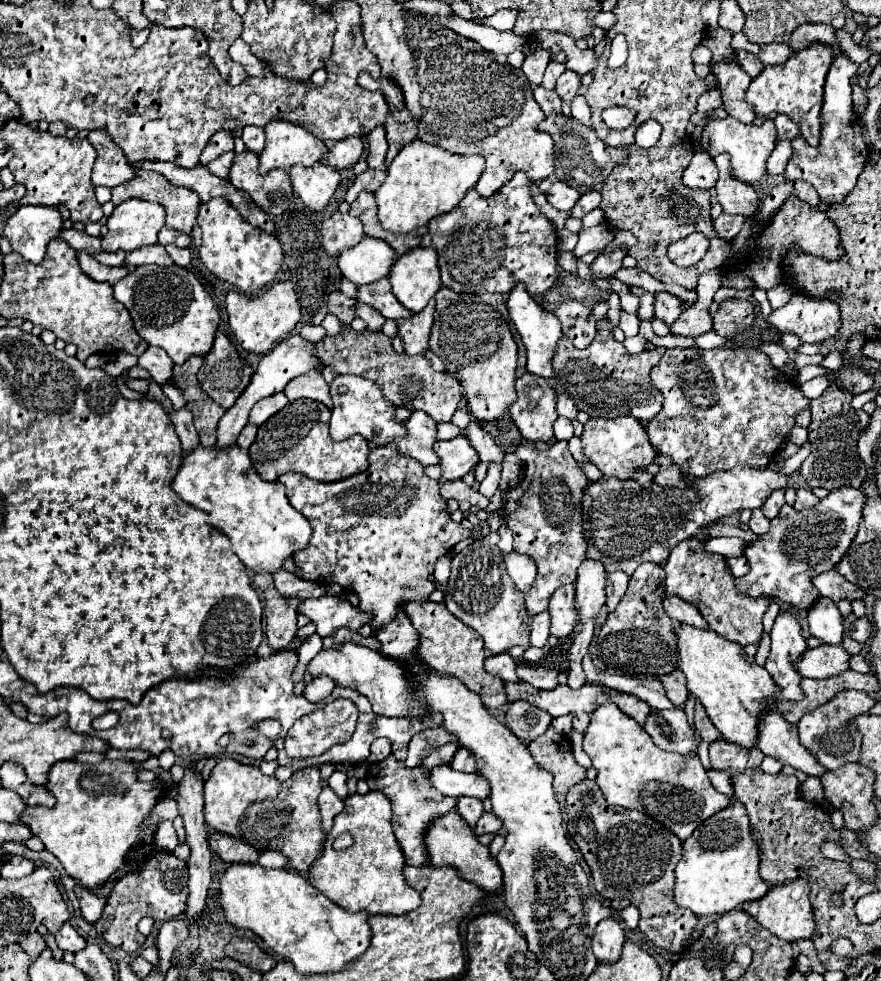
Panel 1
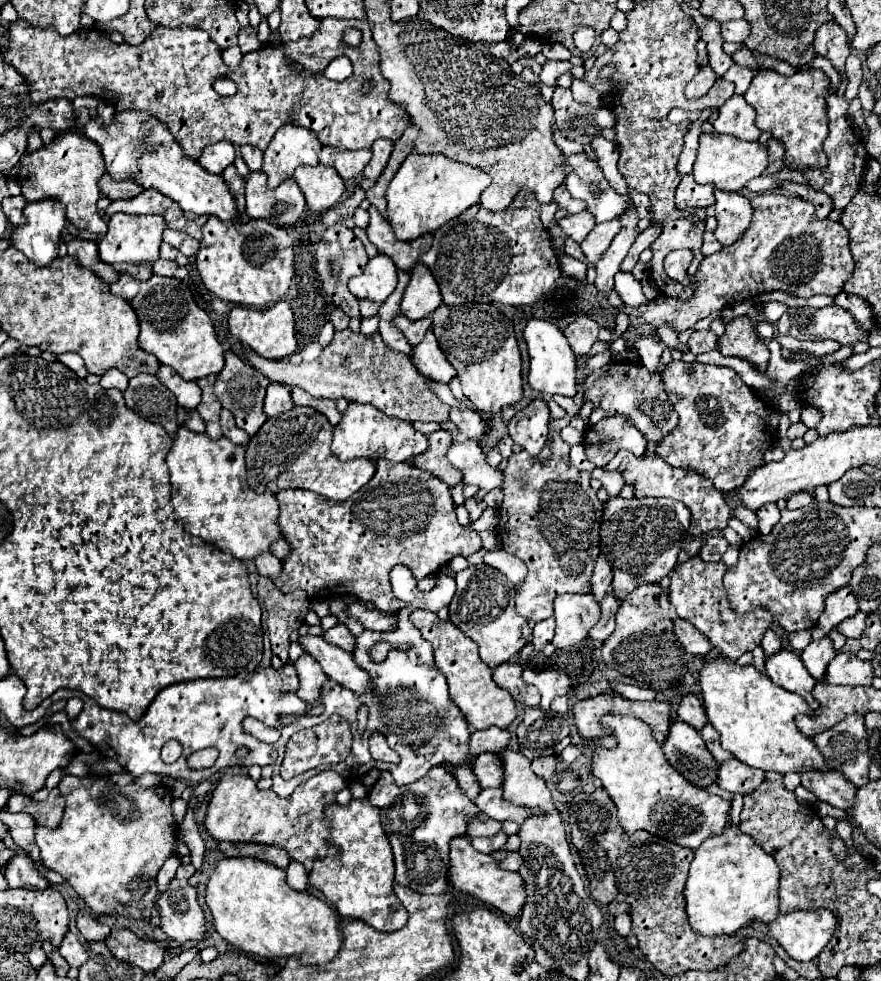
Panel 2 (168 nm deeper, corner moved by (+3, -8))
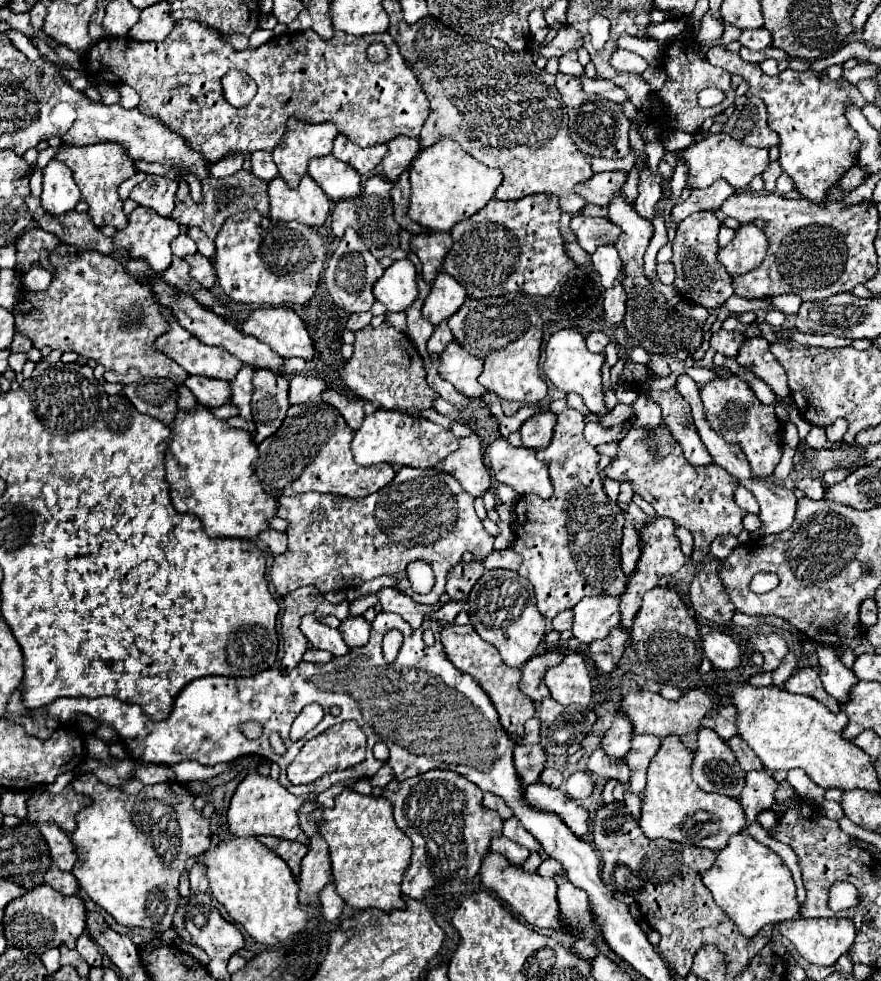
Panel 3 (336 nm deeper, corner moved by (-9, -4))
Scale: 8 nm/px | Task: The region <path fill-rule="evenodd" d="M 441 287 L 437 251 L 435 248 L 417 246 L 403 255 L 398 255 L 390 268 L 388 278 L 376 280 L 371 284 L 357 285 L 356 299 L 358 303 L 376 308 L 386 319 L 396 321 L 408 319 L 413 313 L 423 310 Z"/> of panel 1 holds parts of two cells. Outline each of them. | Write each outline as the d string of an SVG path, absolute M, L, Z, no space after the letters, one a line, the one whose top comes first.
M417 246L398 255L388 280L402 306L414 313L423 310L442 287L437 251Z
M388 278L376 280L371 284L357 285L356 299L358 303L369 304L386 319L394 321L408 319L414 312L401 305L391 289Z

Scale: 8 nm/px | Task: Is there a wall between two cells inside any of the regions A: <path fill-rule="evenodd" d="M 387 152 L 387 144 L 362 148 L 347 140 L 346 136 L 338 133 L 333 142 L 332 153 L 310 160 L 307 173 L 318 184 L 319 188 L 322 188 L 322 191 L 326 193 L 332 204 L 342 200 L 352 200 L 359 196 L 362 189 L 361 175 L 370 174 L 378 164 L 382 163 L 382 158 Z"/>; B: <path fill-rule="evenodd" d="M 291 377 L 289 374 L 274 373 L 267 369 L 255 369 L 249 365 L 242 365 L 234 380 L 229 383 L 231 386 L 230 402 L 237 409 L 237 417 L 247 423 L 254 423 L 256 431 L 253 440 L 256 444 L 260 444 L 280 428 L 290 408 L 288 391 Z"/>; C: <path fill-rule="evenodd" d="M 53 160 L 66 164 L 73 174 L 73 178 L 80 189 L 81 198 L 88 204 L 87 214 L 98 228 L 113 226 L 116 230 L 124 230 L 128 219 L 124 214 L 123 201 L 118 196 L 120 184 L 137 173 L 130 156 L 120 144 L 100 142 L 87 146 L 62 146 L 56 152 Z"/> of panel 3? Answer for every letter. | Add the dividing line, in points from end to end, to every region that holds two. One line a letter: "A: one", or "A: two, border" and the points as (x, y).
A: two, border (330, 153), (346, 163), (361, 174)
B: two, border (254, 368), (250, 380), (252, 385), (250, 410), (253, 422)
C: one

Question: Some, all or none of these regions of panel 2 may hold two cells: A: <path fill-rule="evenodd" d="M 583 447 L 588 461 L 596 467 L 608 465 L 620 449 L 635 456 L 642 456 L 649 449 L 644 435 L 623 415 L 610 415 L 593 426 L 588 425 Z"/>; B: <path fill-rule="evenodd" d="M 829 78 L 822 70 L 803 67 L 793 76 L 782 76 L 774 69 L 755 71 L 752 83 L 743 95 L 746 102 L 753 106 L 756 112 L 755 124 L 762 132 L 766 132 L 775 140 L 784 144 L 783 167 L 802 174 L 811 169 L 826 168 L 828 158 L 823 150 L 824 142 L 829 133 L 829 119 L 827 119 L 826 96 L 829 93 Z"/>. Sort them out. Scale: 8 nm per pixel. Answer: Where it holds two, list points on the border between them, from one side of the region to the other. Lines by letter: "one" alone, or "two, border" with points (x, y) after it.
A: one
B: one

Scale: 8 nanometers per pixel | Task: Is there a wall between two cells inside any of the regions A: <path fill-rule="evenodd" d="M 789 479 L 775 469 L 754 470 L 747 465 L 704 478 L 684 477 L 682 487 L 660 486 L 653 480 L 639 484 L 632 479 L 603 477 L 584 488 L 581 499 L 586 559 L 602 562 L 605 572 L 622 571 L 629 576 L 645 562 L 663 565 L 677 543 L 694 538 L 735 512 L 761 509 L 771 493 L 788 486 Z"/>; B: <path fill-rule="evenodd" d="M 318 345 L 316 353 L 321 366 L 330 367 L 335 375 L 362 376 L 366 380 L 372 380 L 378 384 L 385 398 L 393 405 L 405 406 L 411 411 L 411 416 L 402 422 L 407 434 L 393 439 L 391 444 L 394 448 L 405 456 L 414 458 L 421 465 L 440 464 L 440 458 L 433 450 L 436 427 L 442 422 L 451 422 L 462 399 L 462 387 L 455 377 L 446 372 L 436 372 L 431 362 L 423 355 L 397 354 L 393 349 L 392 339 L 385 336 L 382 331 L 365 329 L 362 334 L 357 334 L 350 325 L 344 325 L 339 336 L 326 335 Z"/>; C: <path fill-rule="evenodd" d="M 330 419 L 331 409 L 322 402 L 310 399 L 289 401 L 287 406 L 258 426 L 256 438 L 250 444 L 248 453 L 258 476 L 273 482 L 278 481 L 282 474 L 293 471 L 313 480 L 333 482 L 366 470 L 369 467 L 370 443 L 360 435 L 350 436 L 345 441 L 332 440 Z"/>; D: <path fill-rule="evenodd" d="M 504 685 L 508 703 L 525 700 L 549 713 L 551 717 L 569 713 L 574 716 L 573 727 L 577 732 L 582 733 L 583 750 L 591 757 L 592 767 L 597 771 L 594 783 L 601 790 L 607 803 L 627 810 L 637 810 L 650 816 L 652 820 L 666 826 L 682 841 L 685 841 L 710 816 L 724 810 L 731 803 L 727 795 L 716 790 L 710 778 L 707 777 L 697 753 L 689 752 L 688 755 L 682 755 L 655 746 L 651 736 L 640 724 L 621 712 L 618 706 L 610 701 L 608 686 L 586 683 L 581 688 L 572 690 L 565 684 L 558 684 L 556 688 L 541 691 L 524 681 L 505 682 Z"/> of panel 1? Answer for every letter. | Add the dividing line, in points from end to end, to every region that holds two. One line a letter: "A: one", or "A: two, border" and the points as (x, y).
A: one
B: two, border (411, 411), (413, 409), (420, 409), (437, 424)
C: one
D: two, border (609, 701), (602, 703), (592, 712), (583, 733)

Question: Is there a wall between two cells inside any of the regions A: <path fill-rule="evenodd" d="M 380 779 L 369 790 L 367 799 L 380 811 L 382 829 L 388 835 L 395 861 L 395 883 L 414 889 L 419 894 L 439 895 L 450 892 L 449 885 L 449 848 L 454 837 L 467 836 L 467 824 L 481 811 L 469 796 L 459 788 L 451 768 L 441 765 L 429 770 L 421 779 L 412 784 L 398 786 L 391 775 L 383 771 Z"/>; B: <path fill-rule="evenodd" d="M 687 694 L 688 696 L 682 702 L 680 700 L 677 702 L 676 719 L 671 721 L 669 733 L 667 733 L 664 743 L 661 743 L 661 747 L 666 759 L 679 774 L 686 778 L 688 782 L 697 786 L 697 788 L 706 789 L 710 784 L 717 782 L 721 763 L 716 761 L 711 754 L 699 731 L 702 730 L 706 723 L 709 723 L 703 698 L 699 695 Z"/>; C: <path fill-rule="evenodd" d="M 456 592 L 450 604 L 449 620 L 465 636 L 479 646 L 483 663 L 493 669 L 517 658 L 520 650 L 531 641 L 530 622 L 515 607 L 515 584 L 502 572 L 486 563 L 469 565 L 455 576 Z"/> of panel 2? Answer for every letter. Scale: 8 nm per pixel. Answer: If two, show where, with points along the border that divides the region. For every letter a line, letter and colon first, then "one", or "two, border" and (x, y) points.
A: one
B: two, border (676, 719), (681, 719), (698, 730)
C: one

